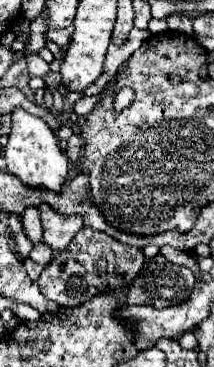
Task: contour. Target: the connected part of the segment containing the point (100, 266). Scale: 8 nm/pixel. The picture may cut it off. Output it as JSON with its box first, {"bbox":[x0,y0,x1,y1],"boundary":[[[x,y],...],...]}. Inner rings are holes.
{"bbox":[38,227,145,307],"boundary":[[[82,227],[70,245],[56,253],[54,259],[44,267],[38,283],[40,291],[44,291],[44,297],[60,303],[60,307],[80,307],[102,291],[130,285],[142,271],[144,263],[145,256],[141,248],[124,245],[102,231]]]}

